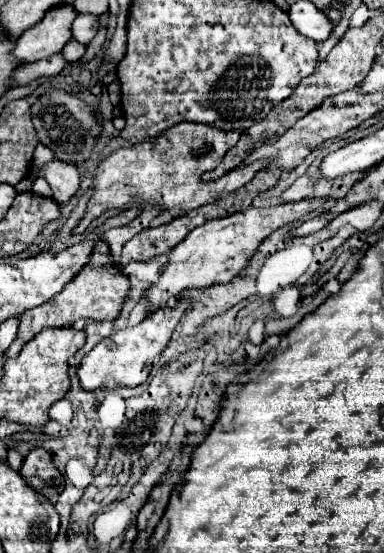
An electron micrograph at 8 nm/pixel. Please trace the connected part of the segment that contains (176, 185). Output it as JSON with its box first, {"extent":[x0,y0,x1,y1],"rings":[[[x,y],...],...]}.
{"extent":[72,123,268,235],"rings":[[[178,123],[166,129],[156,139],[140,141],[132,147],[122,147],[104,157],[94,171],[92,177],[92,197],[88,201],[88,209],[82,221],[72,229],[72,235],[84,233],[84,229],[100,217],[106,209],[122,209],[134,201],[146,201],[160,207],[160,211],[178,211],[178,215],[186,215],[192,209],[218,201],[220,197],[232,193],[234,189],[248,183],[256,171],[264,169],[268,161],[258,161],[252,165],[242,165],[240,171],[232,171],[224,177],[224,181],[202,181],[202,173],[212,171],[224,157],[224,153],[236,145],[240,131],[220,131],[200,123]]]}

